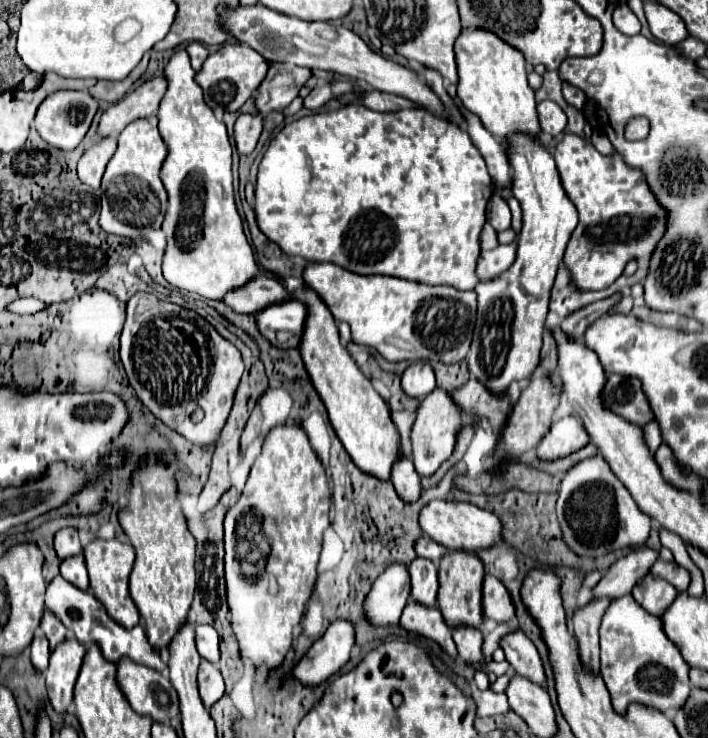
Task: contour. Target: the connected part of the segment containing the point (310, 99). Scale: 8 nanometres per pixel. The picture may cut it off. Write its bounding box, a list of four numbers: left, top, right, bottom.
[304,84,332,110]

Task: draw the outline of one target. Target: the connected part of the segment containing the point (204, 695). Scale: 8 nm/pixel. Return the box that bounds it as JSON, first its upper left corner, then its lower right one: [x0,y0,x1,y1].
[198,660,224,708]

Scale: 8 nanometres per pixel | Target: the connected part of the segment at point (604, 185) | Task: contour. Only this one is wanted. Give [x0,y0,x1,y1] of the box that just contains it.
[554,134,666,290]

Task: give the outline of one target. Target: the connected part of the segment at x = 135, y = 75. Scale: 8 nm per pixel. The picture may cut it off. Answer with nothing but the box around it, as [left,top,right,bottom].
[88,54,148,102]

